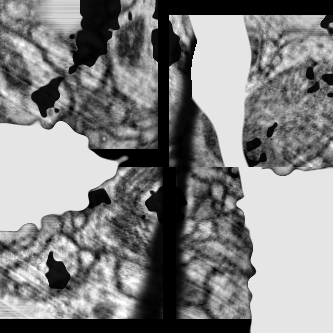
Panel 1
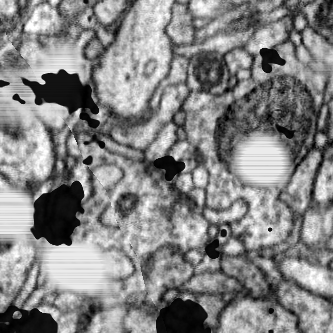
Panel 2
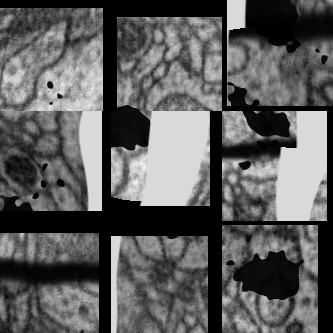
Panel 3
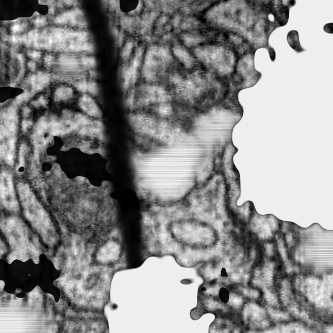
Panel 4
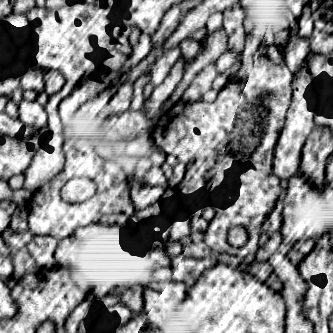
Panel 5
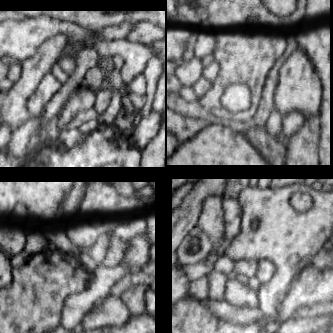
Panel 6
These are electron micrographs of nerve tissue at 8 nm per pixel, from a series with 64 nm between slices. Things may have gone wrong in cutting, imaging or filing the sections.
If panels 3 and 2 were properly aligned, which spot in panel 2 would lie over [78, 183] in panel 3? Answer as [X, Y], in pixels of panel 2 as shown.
[155, 81]

